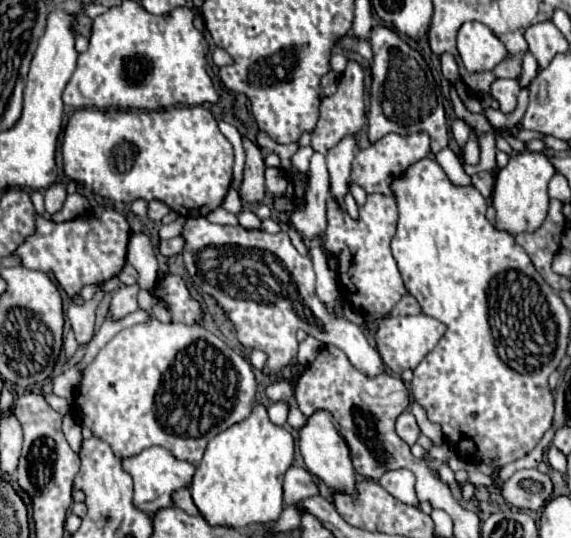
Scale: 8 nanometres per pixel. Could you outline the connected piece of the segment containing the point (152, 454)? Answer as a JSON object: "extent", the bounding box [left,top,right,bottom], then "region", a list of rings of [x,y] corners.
{"extent":[123,446,195,514],"region":[[[153,446],[153,448],[143,450],[143,452],[137,454],[137,456],[125,458],[125,460],[123,460],[123,470],[129,472],[131,478],[133,478],[133,486],[135,486],[133,504],[135,504],[139,510],[143,510],[145,514],[151,514],[151,512],[157,512],[157,510],[161,510],[161,508],[173,506],[171,494],[173,494],[175,490],[179,490],[181,486],[189,486],[189,482],[191,482],[191,478],[193,478],[193,472],[195,472],[195,466],[189,464],[189,462],[183,462],[183,460],[173,458],[165,448]]]}

